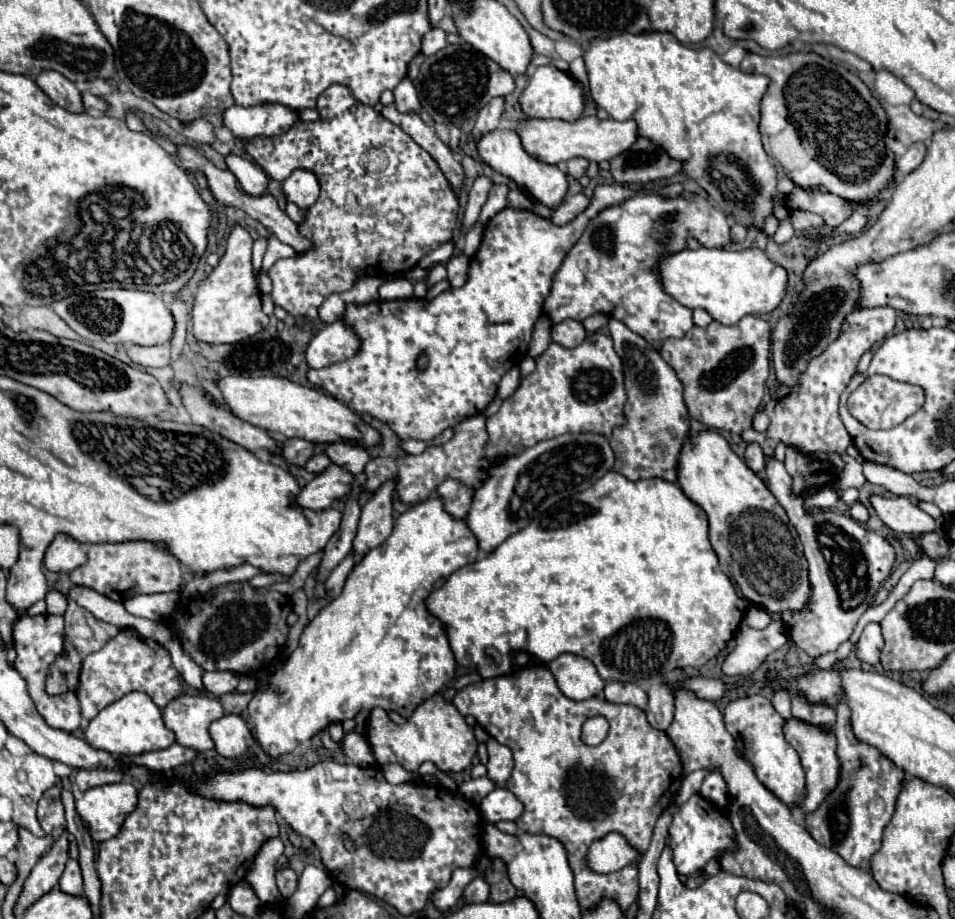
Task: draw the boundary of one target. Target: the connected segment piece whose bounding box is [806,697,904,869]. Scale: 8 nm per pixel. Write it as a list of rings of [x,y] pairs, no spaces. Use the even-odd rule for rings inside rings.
[[[844,697],[836,705],[836,713],[838,713],[838,719],[836,719],[834,731],[838,739],[838,757],[842,763],[840,783],[814,813],[806,815],[806,829],[814,841],[838,853],[848,865],[870,869],[870,859],[880,849],[882,831],[892,819],[894,803],[900,793],[904,771],[898,769],[890,759],[886,759],[876,747],[868,743],[860,743],[856,735],[852,735],[850,711],[848,711],[848,705],[844,703]],[[876,799],[882,799],[884,803],[884,811],[878,817],[874,817],[868,807],[870,801],[876,801]]]

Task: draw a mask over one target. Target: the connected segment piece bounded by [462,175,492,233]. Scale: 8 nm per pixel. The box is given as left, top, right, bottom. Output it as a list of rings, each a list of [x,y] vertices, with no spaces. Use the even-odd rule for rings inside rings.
[[[480,175],[470,193],[468,193],[468,203],[466,203],[466,209],[464,209],[464,217],[462,217],[462,233],[470,231],[474,227],[474,223],[478,221],[478,215],[480,215],[480,209],[482,205],[486,203],[486,197],[488,197],[488,191],[492,187],[492,181],[490,177],[486,175]]]

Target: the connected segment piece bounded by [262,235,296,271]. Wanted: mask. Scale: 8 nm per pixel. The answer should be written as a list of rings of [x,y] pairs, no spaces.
[[[272,235],[270,241],[268,241],[268,249],[266,249],[266,255],[264,255],[262,267],[268,271],[278,259],[282,259],[282,257],[294,257],[294,255],[296,255],[296,251],[294,251],[290,245],[282,243],[280,239],[276,239],[276,237]]]

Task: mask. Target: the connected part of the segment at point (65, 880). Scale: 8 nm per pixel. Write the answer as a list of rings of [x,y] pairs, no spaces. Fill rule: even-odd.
[[[70,859],[66,863],[66,869],[60,877],[60,889],[64,893],[70,895],[82,895],[84,893],[84,883],[82,883],[82,875],[80,875],[80,865],[76,859]]]

